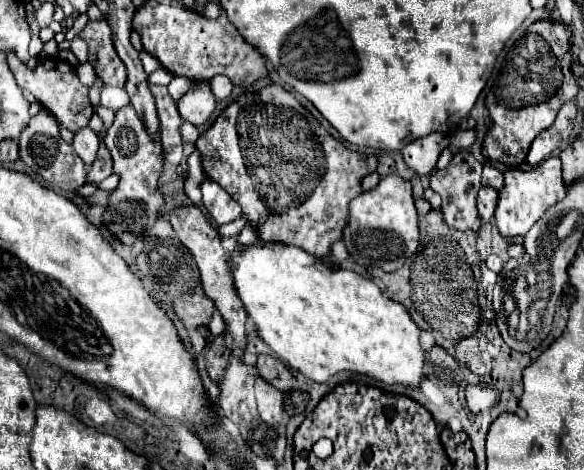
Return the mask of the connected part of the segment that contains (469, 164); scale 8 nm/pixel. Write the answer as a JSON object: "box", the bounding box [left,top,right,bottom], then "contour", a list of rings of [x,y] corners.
{"box":[430,149,482,233],"contour":[[[466,149],[458,151],[450,165],[442,171],[434,171],[430,175],[430,187],[440,193],[442,197],[442,215],[444,215],[444,223],[452,229],[458,229],[458,231],[468,231],[472,229],[474,233],[480,231],[480,215],[478,215],[478,209],[476,209],[476,195],[478,195],[478,189],[480,189],[480,175],[482,175],[482,163],[476,161]]]}

